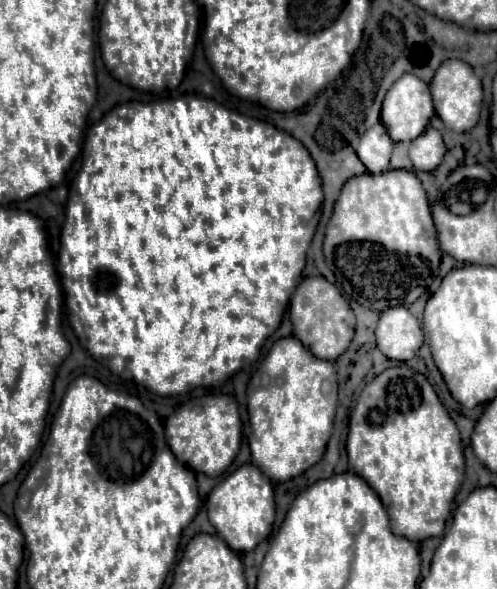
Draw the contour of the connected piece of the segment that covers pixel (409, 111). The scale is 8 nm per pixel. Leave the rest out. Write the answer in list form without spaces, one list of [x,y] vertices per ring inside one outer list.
[[[404,74],[388,90],[388,96],[384,98],[384,104],[382,104],[380,118],[394,142],[410,142],[416,136],[420,136],[420,132],[424,132],[424,128],[428,126],[432,116],[434,116],[434,104],[432,104],[432,94],[430,94],[428,84],[424,80],[420,80],[418,76]]]

